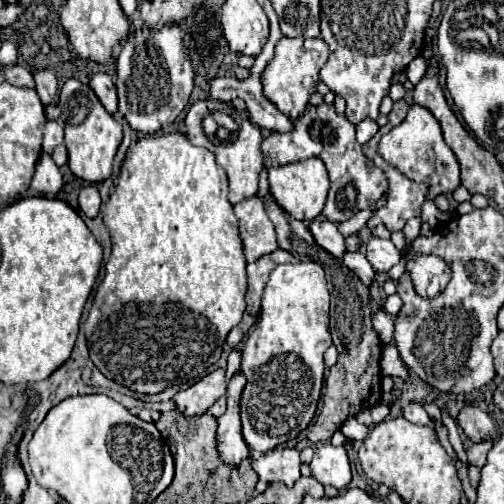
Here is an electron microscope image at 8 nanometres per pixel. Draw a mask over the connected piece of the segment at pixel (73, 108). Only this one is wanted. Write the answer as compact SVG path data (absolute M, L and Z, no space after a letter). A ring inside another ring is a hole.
M79 79L65 81L65 85L59 91L59 101L47 107L47 117L63 123L65 127L65 145L69 151L71 173L89 183L103 183L111 175L111 163L123 139L123 129L105 111L95 91Z

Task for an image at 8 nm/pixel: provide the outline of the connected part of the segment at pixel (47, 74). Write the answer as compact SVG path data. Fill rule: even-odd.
M37 69L33 73L33 79L35 79L35 91L41 103L49 105L57 95L57 77L49 69Z

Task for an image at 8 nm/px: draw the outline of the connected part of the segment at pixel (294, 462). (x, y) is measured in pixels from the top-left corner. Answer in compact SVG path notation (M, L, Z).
M283 445L275 447L273 451L267 451L265 455L253 461L253 469L257 471L261 481L267 483L283 481L287 487L293 487L293 483L299 479L301 475L299 467L301 467L299 451Z

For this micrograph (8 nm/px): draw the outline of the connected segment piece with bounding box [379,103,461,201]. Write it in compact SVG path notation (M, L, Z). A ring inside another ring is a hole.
M413 103L407 117L403 119L401 125L393 127L387 135L381 137L379 143L379 153L387 163L397 167L403 175L417 183L429 185L429 199L433 201L437 195L447 195L453 193L459 183L459 161L455 153L449 149L449 145L443 141L441 125L439 121L431 115L429 109Z

